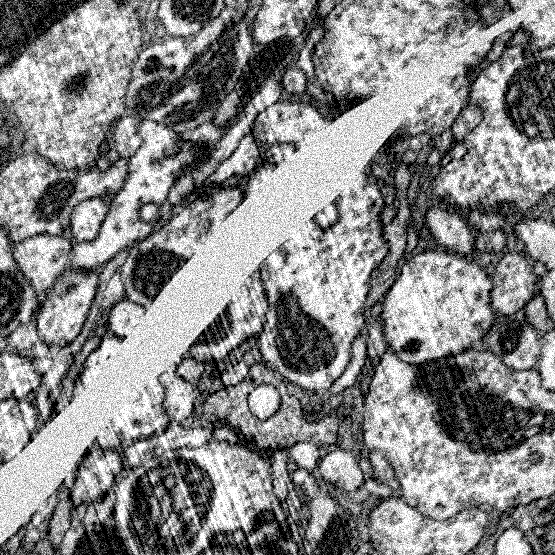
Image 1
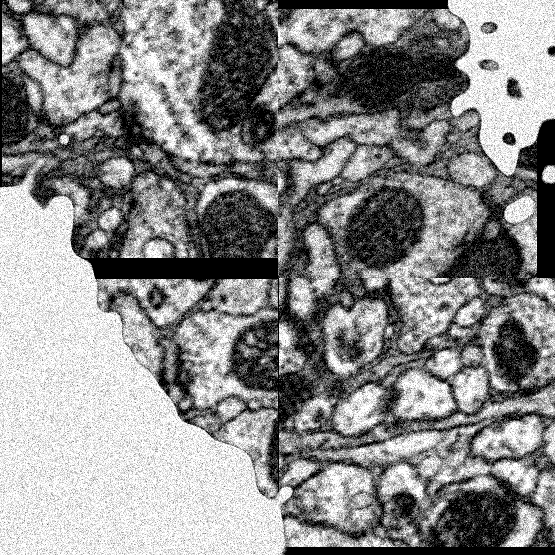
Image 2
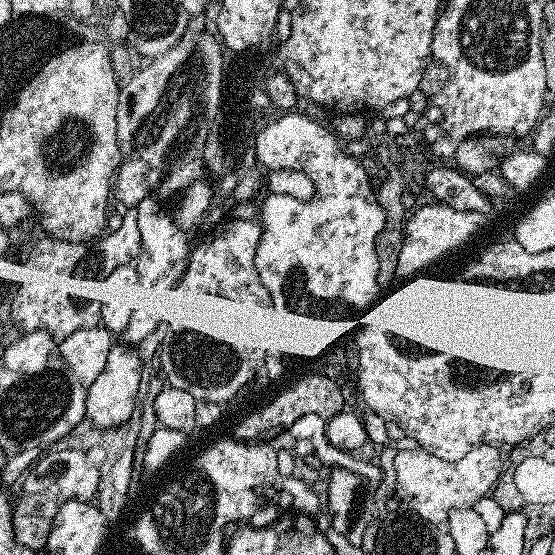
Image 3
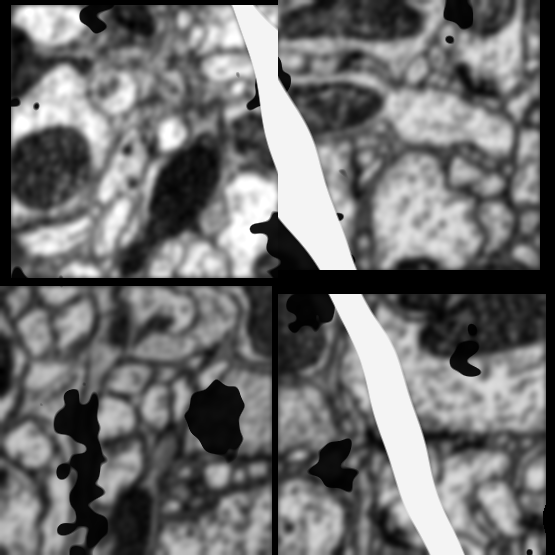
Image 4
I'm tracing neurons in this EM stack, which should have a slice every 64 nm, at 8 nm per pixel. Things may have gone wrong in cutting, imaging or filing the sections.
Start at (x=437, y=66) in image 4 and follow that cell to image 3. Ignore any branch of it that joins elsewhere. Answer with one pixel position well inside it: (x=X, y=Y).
(x=417, y=102)

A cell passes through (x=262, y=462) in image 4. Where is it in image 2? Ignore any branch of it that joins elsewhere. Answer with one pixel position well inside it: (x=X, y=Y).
(x=95, y=240)

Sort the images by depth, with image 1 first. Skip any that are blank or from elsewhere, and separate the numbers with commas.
1, 3, 2, 4

